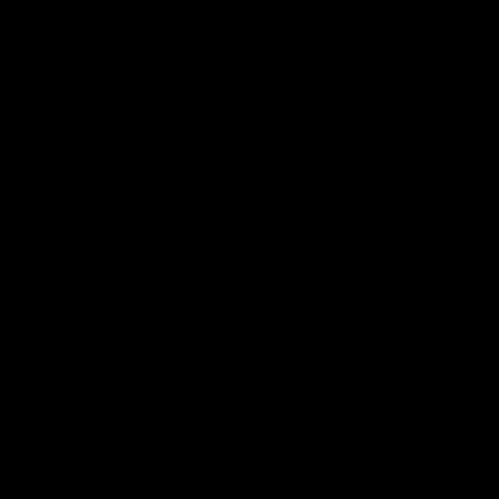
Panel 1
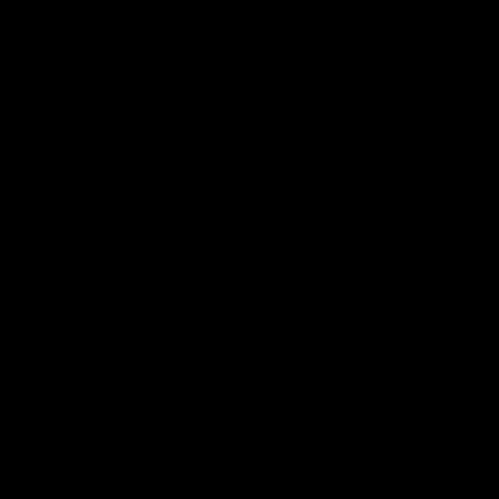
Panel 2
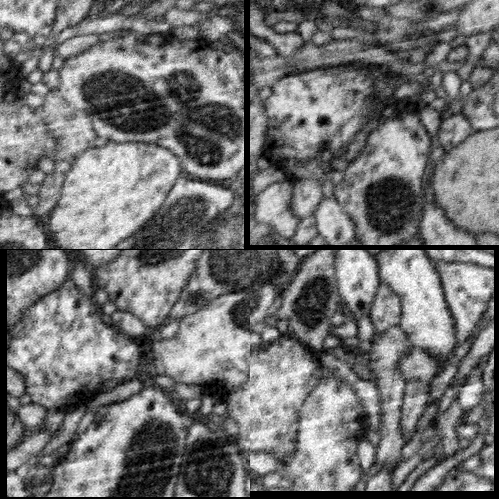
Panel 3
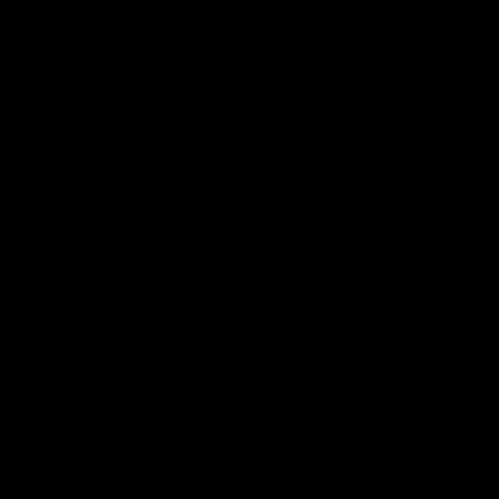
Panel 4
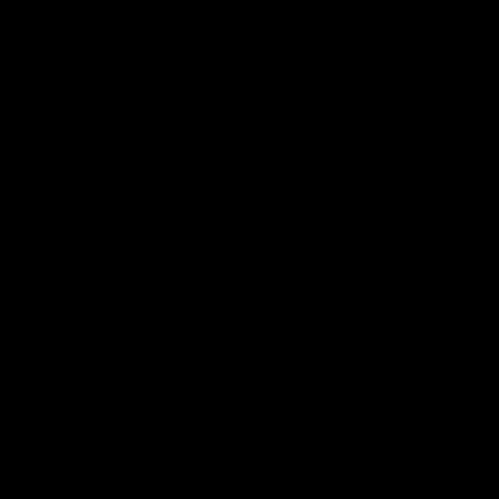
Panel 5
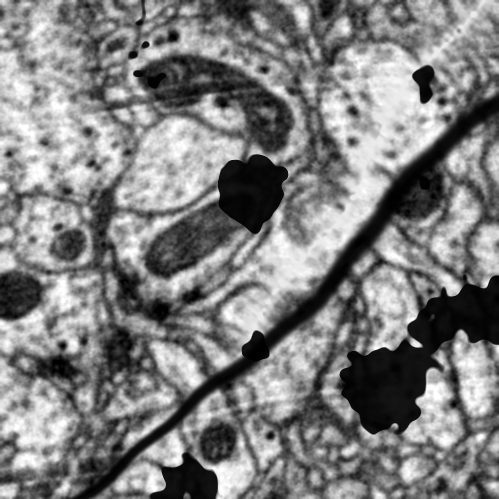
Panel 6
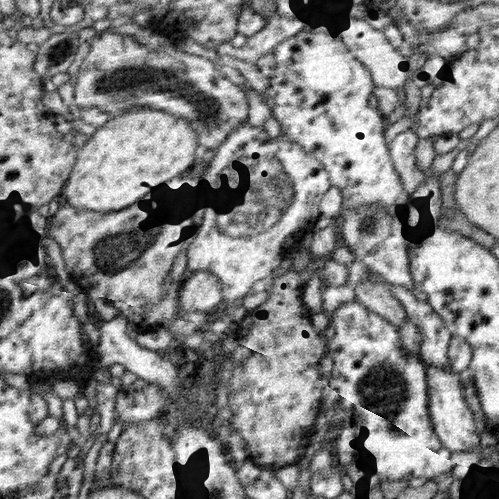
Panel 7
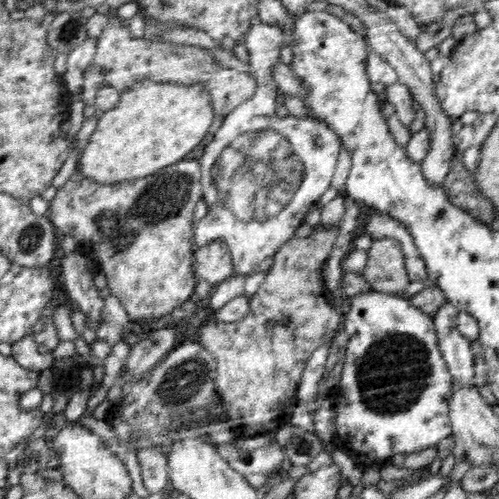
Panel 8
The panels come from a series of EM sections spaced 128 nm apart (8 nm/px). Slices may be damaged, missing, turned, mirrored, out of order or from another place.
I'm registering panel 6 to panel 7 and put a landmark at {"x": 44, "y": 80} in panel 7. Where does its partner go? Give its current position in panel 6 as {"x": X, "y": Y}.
{"x": 102, "y": 70}

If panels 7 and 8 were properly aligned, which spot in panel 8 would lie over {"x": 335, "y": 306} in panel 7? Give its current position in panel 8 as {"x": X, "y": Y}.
{"x": 345, "y": 285}

